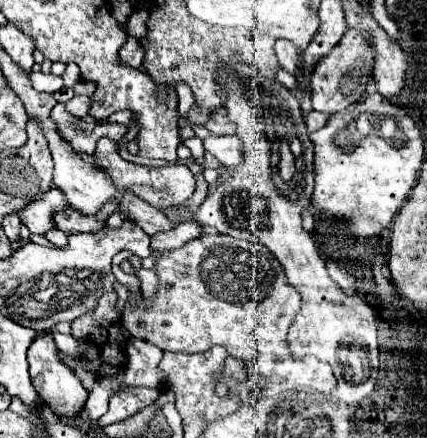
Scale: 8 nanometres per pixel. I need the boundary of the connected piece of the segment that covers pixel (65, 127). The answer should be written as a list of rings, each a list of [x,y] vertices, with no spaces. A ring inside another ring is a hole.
[[[57,103],[51,113],[53,123],[57,125],[57,131],[69,145],[73,147],[75,153],[95,153],[97,141],[105,135],[111,141],[119,141],[125,133],[127,127],[119,123],[103,123],[103,121],[93,121],[85,123],[83,119],[71,115],[63,103]]]

